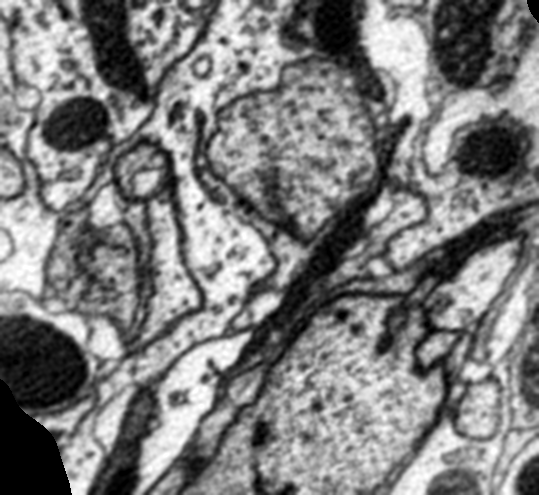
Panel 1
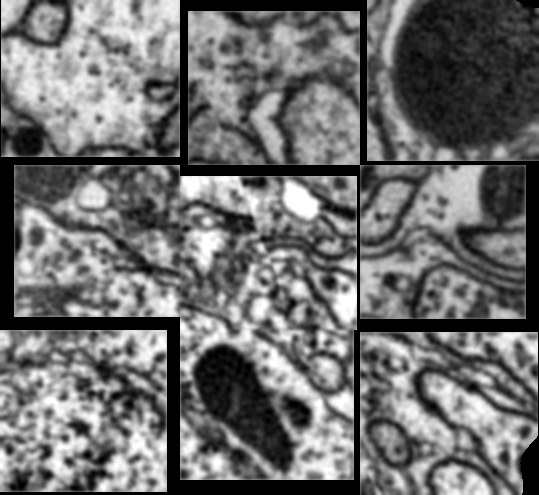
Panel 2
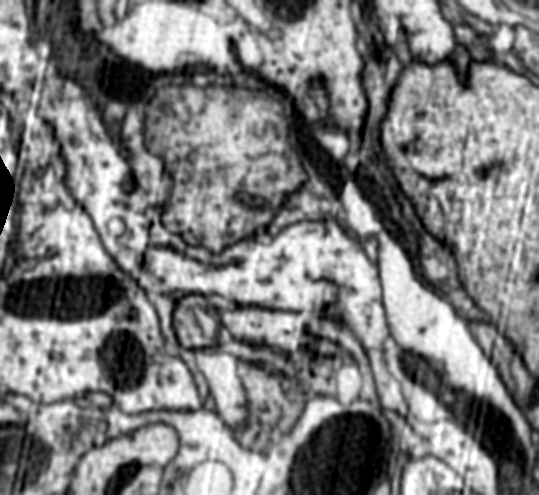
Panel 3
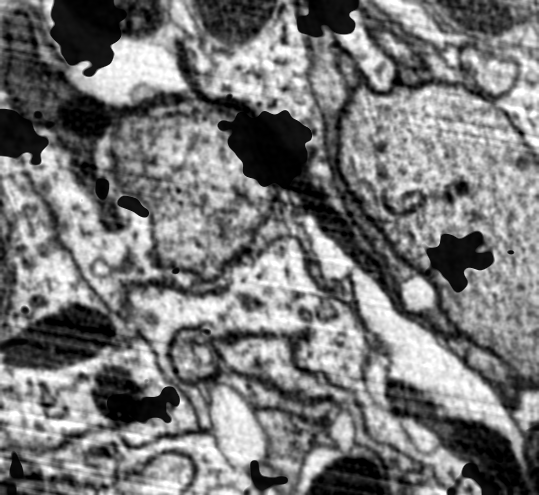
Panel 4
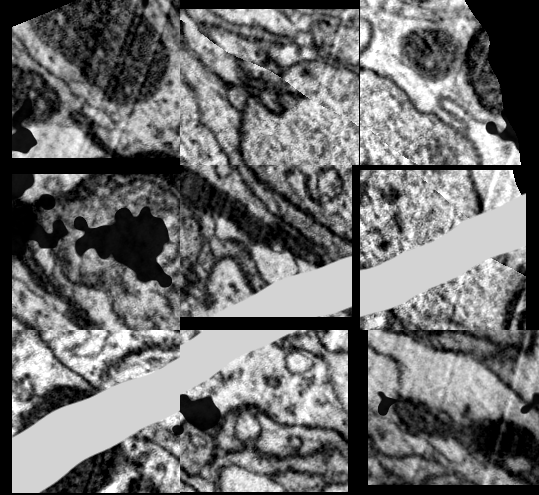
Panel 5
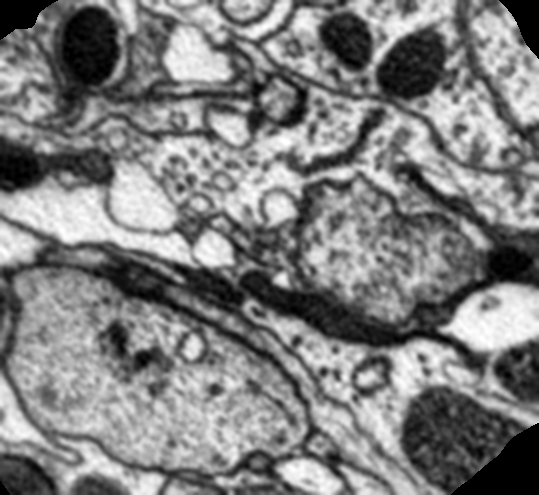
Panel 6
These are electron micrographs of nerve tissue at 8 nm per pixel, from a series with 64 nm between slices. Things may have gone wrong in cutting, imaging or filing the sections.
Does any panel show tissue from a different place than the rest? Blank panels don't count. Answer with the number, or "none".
2

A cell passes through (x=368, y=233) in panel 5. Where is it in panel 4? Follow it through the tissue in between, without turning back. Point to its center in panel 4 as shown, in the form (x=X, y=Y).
(x=448, y=179)

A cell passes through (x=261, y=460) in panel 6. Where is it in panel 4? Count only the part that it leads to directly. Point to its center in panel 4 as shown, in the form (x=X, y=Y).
(x=411, y=79)

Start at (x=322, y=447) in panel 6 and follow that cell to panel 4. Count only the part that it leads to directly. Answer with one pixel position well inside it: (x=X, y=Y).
(x=350, y=72)

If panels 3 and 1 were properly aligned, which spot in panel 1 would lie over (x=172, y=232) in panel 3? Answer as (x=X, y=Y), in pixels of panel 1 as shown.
(x=216, y=124)

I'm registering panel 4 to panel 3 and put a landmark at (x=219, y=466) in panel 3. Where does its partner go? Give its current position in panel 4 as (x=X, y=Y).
(x=230, y=493)

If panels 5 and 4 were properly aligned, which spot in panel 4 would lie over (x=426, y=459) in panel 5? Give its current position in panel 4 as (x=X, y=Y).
(x=399, y=444)

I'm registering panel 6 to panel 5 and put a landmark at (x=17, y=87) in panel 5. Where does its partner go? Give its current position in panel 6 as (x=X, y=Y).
(x=538, y=381)

